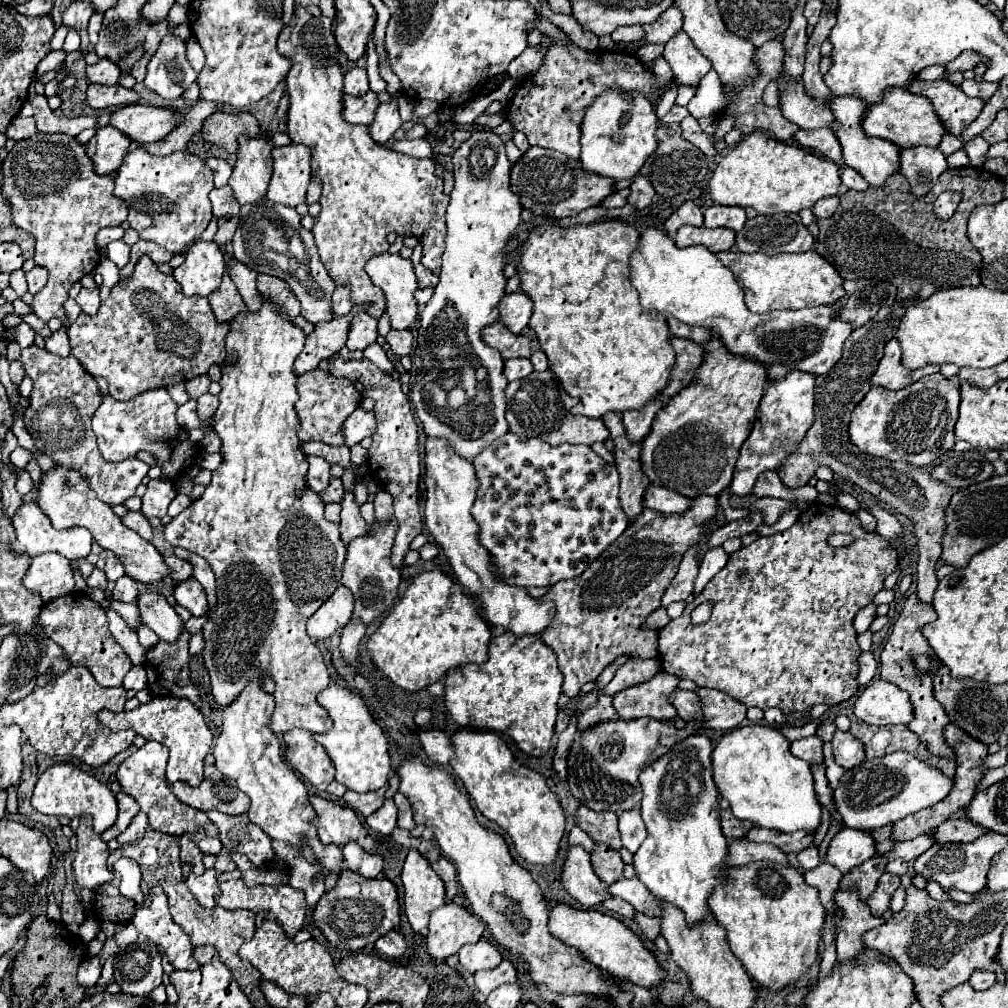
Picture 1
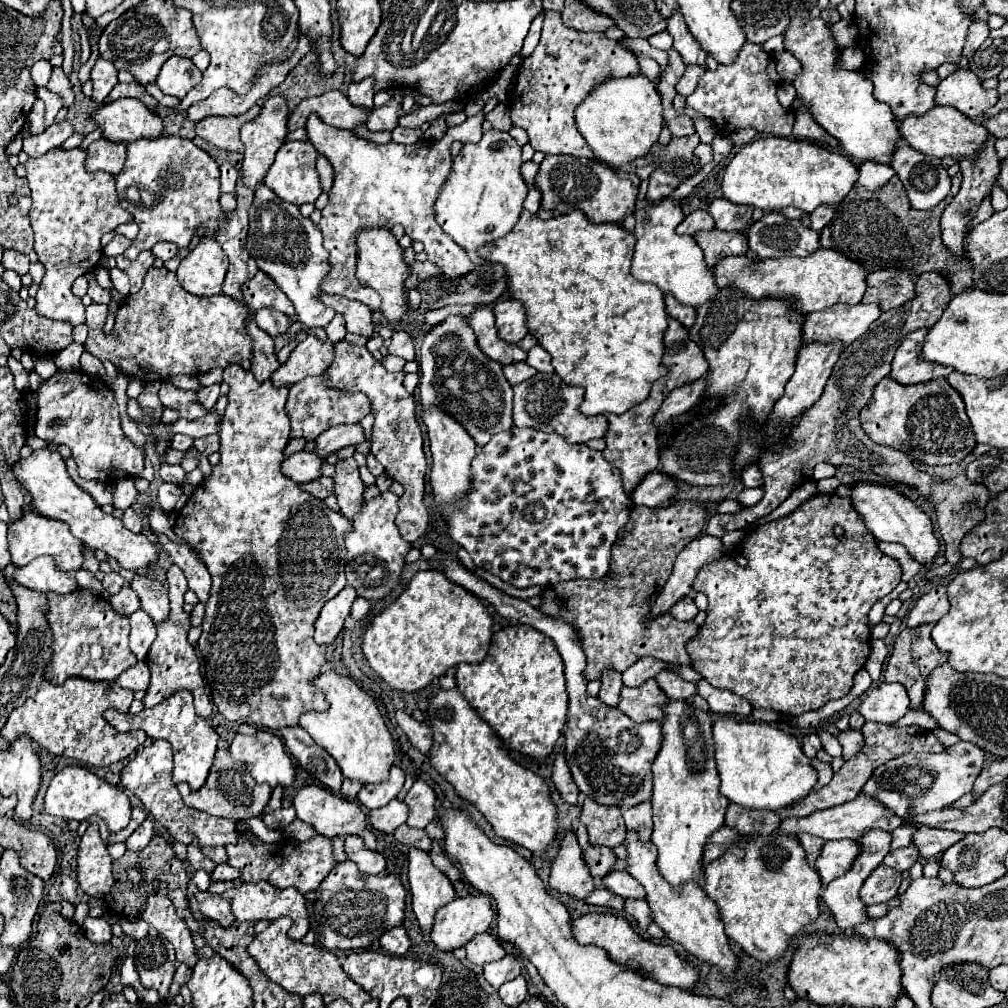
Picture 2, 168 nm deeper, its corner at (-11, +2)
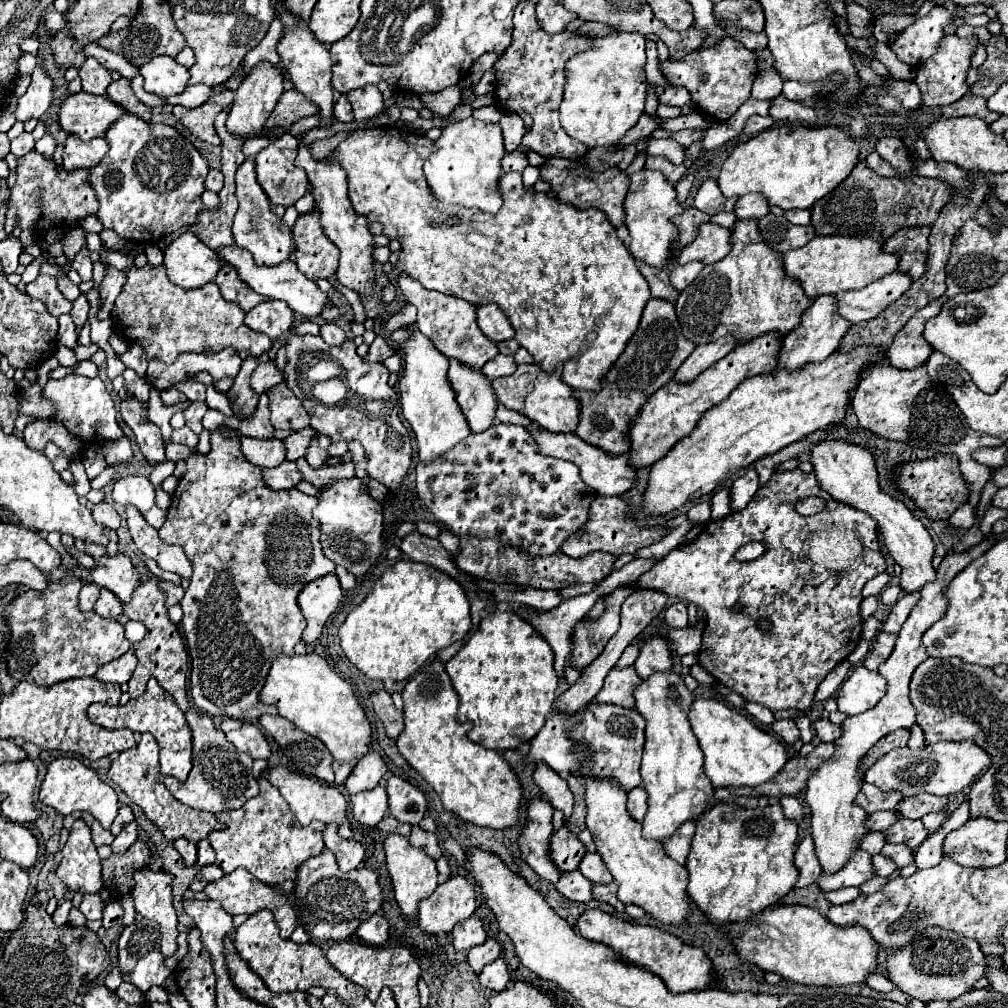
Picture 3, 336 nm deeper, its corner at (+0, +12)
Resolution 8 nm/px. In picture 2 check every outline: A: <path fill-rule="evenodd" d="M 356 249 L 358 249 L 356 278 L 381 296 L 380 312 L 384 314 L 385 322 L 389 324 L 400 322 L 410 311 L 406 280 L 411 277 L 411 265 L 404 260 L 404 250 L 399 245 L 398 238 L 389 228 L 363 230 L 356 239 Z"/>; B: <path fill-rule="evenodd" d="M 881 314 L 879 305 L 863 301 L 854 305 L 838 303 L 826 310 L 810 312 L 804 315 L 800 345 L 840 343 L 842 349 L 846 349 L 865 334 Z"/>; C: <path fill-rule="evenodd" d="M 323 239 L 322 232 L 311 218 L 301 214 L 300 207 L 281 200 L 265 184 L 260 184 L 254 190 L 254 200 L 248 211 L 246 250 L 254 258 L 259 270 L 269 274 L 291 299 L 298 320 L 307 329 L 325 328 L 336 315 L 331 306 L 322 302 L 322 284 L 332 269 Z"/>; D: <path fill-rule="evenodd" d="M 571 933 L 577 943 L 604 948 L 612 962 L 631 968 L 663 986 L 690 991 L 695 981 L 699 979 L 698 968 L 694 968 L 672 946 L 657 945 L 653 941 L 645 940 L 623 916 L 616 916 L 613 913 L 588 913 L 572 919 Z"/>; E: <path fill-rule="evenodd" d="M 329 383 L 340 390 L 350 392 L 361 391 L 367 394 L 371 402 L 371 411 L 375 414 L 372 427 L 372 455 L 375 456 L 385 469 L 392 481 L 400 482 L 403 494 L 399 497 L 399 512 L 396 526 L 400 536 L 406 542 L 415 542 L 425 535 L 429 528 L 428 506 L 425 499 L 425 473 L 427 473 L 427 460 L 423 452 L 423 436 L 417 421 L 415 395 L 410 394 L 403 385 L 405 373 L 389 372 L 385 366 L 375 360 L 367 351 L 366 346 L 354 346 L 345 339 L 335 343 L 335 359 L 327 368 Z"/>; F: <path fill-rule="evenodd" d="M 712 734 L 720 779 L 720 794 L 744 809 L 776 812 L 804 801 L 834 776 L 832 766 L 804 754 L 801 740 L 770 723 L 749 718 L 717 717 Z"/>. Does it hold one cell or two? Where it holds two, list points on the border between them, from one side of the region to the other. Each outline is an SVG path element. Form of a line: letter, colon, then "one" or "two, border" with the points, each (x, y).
A: one
B: one
C: one
D: one
E: one
F: two, border (810, 758), (810, 764), (816, 771), (817, 778), (817, 781), (812, 786), (813, 790)

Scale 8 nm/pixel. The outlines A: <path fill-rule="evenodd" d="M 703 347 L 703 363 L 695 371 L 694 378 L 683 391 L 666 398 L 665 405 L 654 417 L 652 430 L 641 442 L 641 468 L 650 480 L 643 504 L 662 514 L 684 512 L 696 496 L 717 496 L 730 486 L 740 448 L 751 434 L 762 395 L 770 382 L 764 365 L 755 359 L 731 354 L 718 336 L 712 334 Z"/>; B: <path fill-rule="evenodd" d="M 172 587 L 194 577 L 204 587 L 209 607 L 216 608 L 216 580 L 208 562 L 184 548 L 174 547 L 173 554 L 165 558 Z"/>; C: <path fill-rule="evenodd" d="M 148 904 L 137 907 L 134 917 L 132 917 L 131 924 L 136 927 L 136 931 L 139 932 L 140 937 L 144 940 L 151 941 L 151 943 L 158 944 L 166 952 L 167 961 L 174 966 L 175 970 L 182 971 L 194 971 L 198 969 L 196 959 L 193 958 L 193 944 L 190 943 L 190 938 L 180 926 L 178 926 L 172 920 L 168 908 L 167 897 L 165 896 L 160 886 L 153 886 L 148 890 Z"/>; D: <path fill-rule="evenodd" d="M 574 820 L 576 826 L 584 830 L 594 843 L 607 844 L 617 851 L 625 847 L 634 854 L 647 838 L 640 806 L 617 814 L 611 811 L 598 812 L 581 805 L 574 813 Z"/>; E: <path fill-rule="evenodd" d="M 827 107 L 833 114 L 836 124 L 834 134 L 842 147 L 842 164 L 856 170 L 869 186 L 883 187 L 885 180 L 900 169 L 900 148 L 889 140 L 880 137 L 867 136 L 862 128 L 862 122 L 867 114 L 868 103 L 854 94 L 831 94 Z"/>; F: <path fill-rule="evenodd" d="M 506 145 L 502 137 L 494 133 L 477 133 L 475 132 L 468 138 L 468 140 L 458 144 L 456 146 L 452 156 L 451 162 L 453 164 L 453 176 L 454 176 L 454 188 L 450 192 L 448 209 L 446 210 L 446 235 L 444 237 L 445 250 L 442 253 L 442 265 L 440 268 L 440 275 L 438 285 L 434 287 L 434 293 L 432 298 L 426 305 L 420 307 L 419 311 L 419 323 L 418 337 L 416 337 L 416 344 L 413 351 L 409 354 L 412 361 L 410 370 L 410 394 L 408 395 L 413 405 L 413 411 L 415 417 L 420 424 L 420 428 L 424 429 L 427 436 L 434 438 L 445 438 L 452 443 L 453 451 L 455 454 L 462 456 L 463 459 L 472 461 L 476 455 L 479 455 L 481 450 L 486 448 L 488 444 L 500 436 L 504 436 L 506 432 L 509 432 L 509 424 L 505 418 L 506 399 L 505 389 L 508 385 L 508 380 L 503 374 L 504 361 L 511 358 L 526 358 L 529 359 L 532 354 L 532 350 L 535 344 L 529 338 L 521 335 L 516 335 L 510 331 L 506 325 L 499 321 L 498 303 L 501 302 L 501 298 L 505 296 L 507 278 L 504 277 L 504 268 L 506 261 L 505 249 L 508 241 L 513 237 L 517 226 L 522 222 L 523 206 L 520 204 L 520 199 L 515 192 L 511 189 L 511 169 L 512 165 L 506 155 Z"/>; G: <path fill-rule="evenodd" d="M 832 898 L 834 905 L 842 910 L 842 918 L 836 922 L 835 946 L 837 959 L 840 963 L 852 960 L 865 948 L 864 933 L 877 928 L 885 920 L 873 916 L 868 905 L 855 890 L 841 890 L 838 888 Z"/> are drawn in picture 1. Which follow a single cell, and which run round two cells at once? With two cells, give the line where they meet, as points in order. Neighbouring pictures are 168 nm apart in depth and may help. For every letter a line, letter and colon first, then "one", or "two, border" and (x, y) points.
A: two, border (650, 483), (678, 491), (682, 495), (691, 498)
B: two, border (173, 554), (185, 559), (191, 565), (192, 576)
C: one
D: two, border (618, 814), (618, 830), (623, 846)
E: one
F: two, border (498, 321), (489, 323), (480, 332), (480, 338), (489, 347), (493, 347), (504, 360)
G: one

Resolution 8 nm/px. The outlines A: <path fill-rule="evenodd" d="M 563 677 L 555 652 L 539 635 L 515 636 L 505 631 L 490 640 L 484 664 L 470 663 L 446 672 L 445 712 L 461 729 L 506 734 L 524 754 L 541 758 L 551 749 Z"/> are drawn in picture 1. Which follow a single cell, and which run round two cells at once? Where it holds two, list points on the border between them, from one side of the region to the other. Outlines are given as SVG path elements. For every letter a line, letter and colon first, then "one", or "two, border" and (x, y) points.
A: one

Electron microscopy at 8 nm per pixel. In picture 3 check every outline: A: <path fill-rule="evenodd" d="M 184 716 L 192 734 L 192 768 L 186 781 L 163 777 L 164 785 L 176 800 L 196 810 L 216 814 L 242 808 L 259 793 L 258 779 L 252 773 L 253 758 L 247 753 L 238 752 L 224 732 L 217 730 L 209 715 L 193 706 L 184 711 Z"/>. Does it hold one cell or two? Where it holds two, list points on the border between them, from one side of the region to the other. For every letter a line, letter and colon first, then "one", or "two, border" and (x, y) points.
A: one

